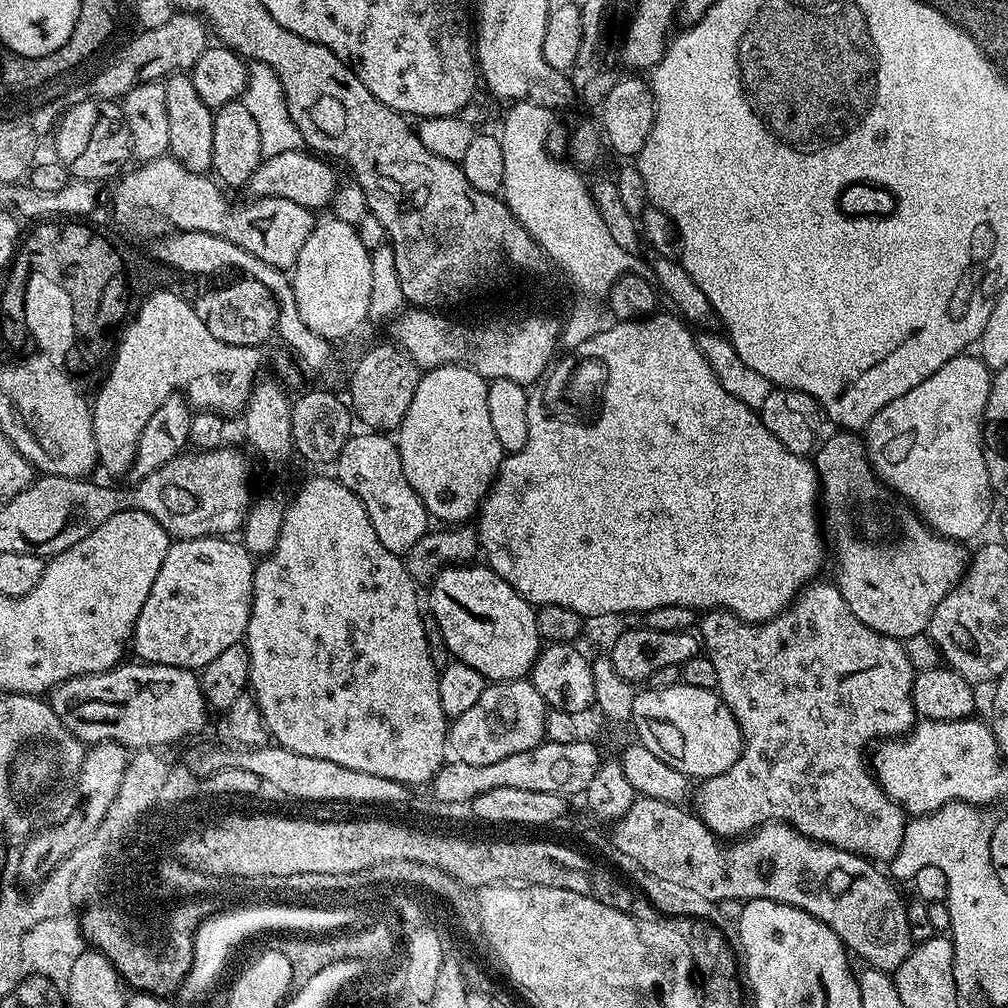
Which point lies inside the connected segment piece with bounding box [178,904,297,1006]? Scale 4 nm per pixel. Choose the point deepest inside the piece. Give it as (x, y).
(212, 946)

